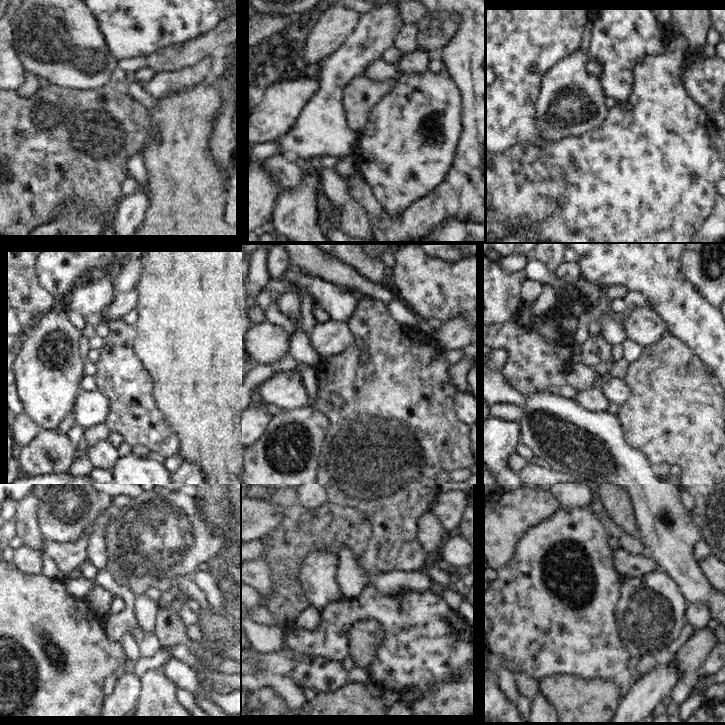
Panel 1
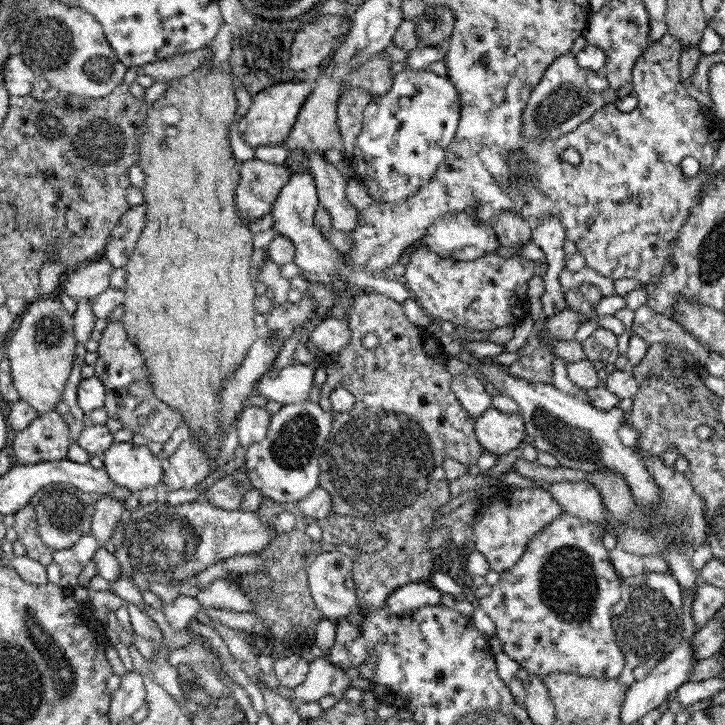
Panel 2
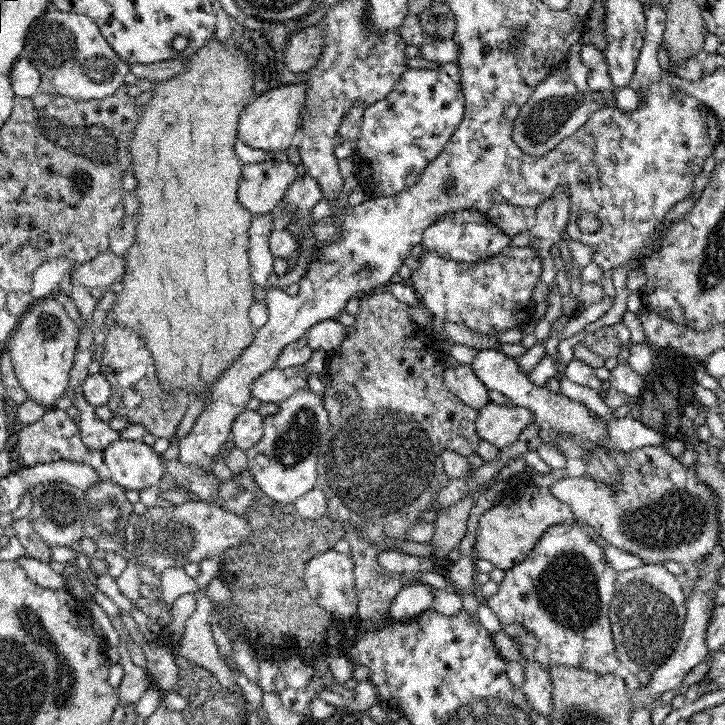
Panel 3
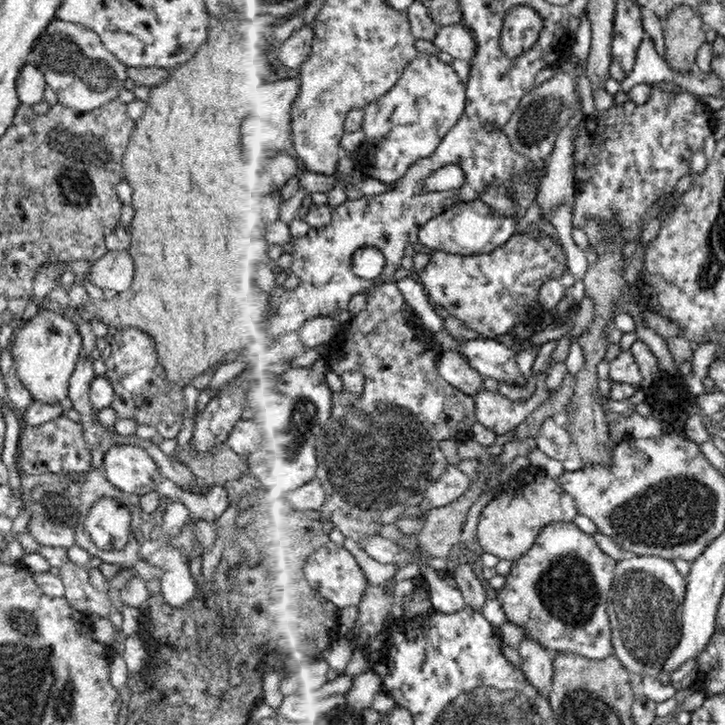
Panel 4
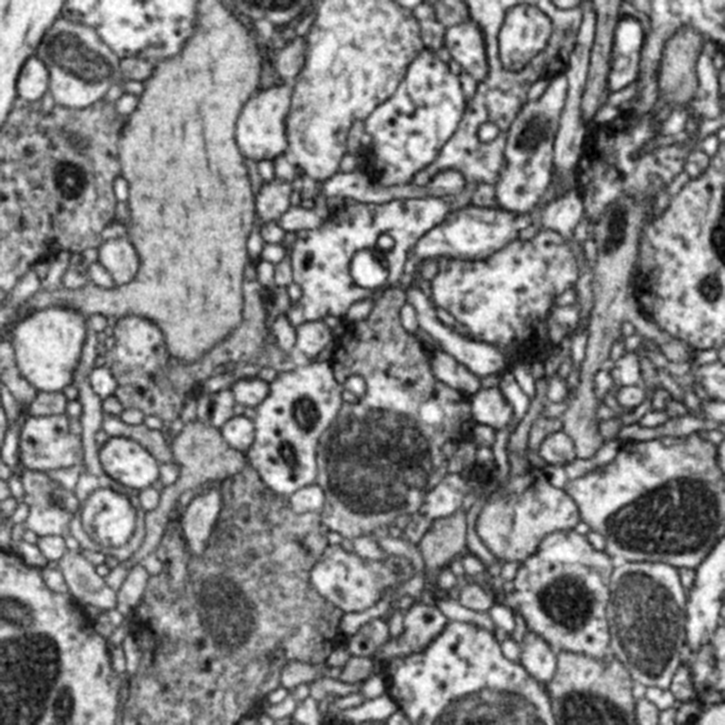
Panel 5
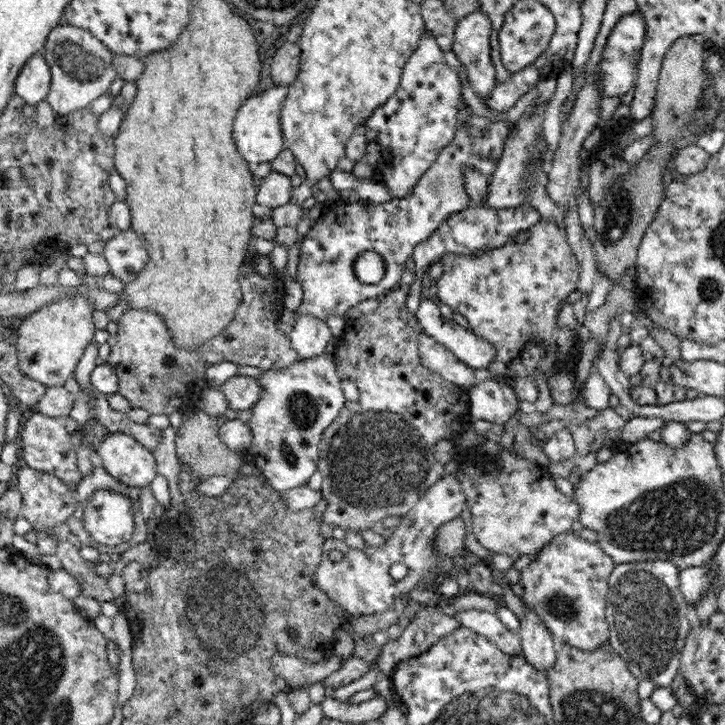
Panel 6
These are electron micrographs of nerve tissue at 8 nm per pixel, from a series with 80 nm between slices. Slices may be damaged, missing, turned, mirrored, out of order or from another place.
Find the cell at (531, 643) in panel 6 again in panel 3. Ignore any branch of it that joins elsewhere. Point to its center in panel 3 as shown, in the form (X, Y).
(537, 686)

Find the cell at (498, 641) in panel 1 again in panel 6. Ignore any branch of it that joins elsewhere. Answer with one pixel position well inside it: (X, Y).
(567, 584)

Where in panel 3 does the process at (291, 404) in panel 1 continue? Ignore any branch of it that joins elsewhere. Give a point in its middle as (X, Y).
(277, 385)

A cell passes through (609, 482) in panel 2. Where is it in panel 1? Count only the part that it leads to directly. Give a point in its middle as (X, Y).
(615, 498)

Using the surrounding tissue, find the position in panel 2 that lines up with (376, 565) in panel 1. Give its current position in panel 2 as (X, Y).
(387, 576)

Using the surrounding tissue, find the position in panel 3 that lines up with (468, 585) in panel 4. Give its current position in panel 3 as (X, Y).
(469, 591)

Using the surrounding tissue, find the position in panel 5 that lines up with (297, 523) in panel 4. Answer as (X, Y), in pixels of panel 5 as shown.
(299, 529)

